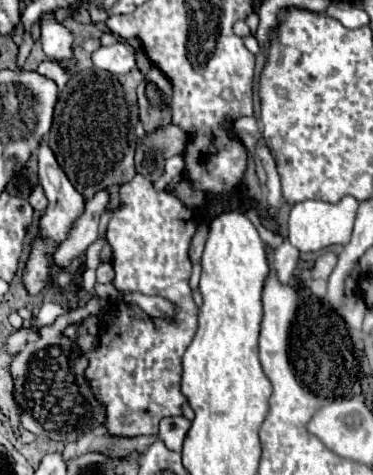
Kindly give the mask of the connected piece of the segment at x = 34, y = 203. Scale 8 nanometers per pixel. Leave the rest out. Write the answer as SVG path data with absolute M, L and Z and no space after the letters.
M41 185L35 187L35 191L33 191L31 197L29 197L29 203L31 203L31 207L33 207L35 211L39 211L39 213L43 213L43 211L47 209L47 197L45 197Z

